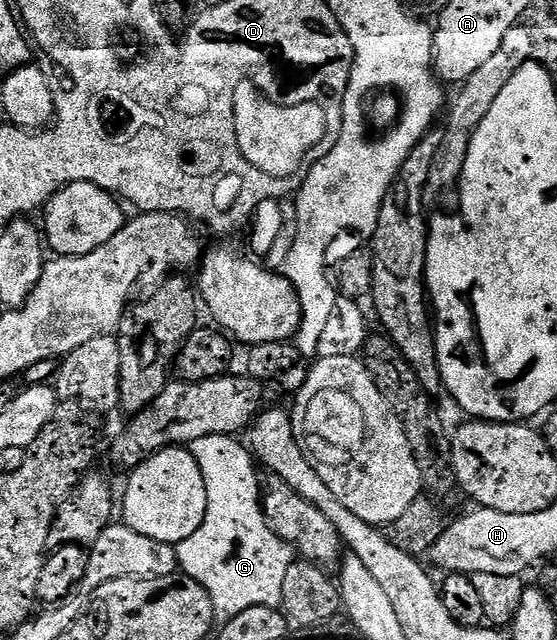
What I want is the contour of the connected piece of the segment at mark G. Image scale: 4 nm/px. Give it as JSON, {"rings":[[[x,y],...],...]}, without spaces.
{"rings":[[[232,435],[199,437],[199,441],[192,443],[191,450],[203,473],[203,485],[207,485],[207,513],[203,517],[203,525],[199,525],[191,537],[176,544],[178,568],[184,578],[194,579],[203,585],[203,589],[207,589],[218,620],[239,617],[243,609],[280,608],[283,577],[287,577],[287,569],[295,562],[295,552],[267,525],[263,506],[263,479],[257,476],[259,467],[252,450],[240,438]]]}

